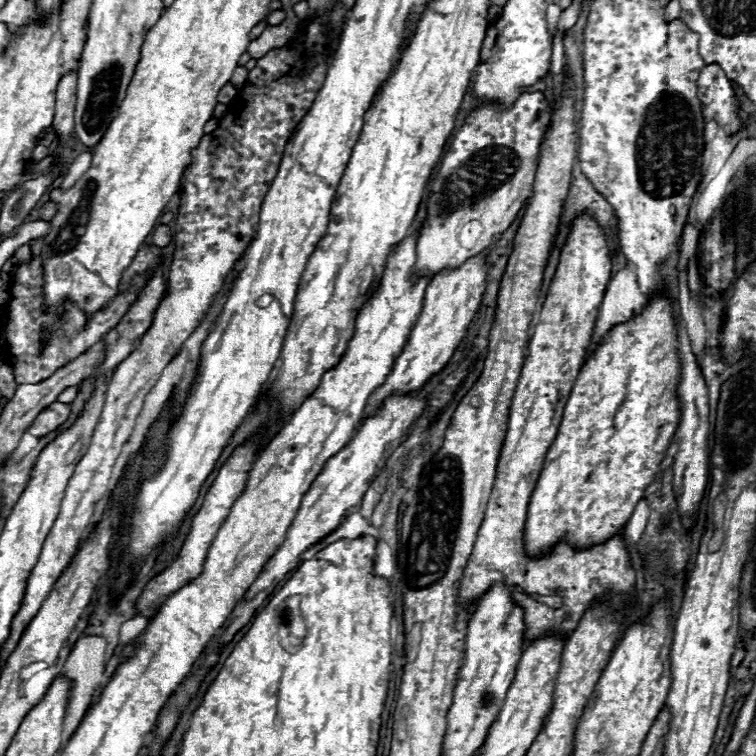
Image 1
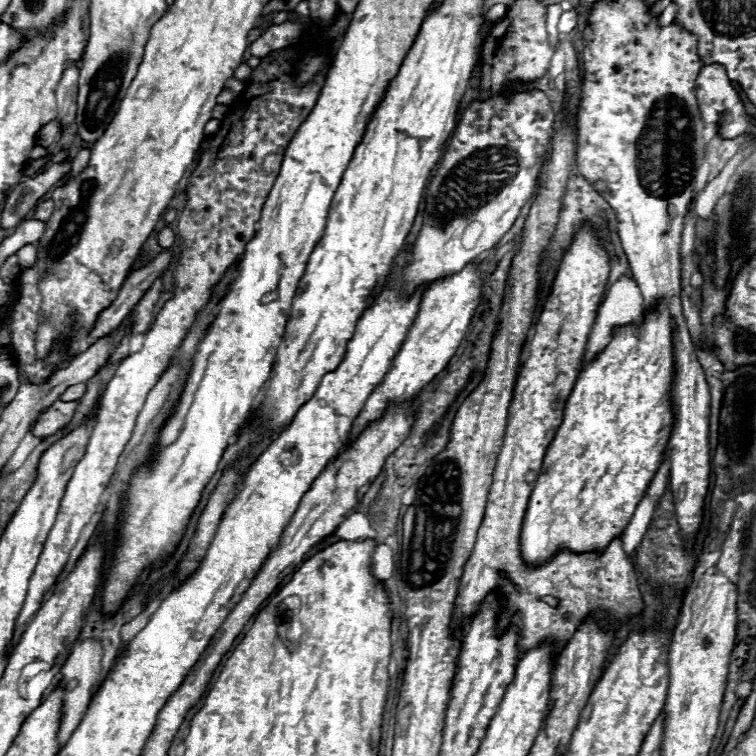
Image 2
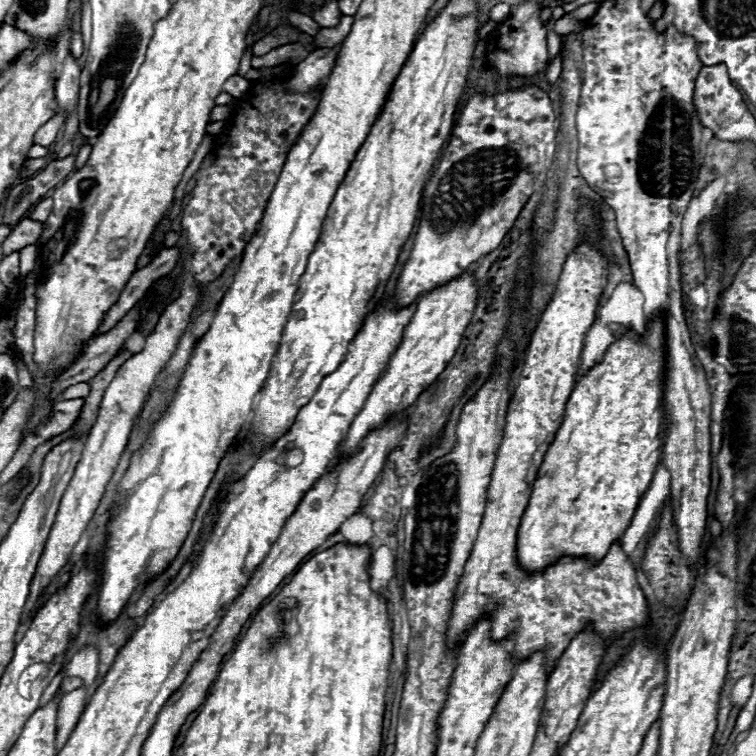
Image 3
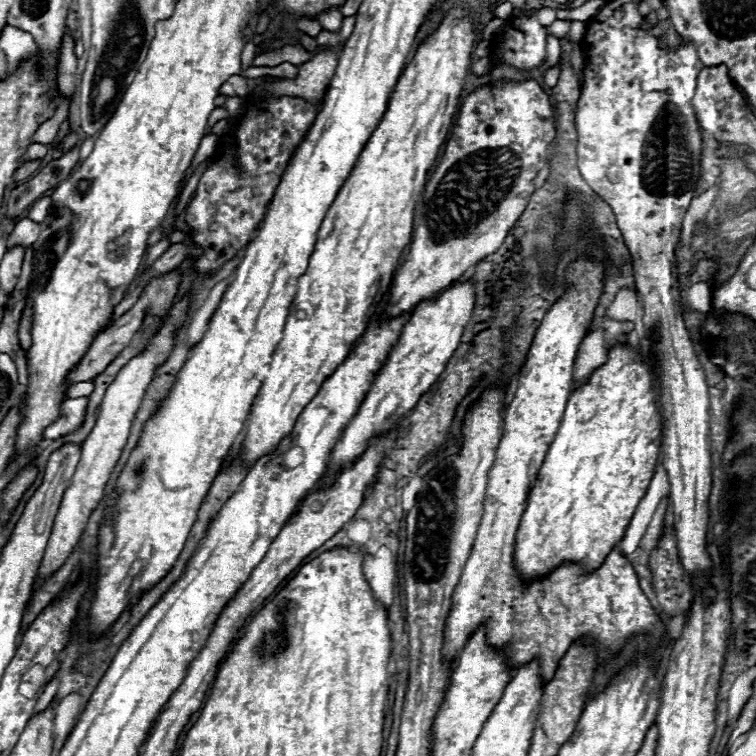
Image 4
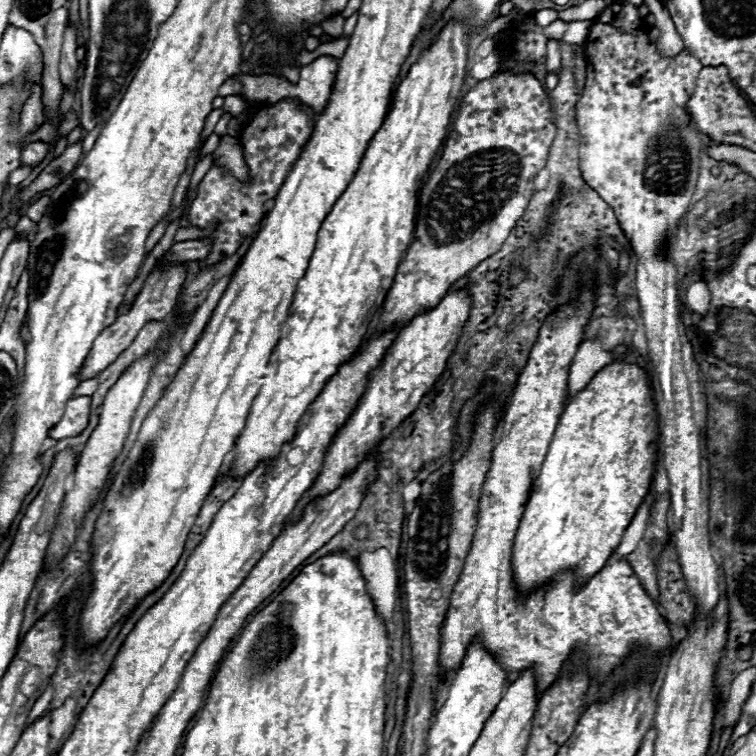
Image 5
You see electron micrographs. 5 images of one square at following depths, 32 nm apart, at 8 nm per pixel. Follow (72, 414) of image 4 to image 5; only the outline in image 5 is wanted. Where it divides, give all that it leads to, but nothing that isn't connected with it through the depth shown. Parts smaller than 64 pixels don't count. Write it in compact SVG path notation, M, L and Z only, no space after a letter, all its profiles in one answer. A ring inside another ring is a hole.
M76 396L66 404L66 412L62 420L48 432L50 438L62 440L62 438L72 438L78 436L90 420L90 396Z

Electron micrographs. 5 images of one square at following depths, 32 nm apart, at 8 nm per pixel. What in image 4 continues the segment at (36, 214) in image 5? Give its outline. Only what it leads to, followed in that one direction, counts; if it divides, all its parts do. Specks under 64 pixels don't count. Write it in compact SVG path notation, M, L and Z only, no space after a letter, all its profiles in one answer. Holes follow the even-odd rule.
M43 196L38 199L28 210L28 218L35 222L42 222L48 215L48 210L52 206L52 199L48 196Z

